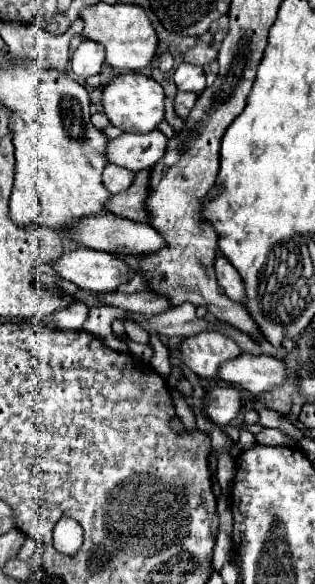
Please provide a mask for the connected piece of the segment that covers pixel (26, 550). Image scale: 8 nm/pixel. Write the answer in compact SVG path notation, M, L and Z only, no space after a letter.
M26 537L26 541L24 541L24 545L22 545L22 549L20 549L20 555L18 555L18 559L30 559L34 553L38 553L40 551L40 547L38 547L38 543L32 539L32 537Z

